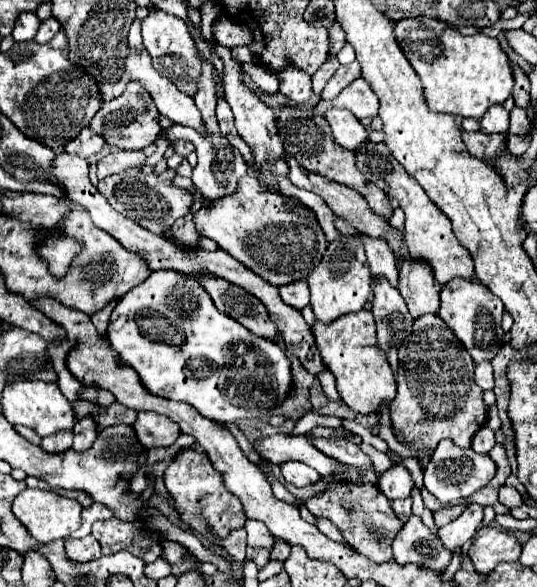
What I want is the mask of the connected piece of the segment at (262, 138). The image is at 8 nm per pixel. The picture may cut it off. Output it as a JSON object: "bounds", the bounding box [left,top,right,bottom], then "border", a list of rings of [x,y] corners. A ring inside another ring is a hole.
{"bounds":[210,38,288,190],"border":[[[212,38],[210,44],[212,44],[216,56],[218,56],[218,58],[222,60],[222,64],[224,64],[224,96],[226,96],[226,102],[230,104],[232,112],[234,112],[236,130],[238,130],[238,134],[250,144],[250,148],[252,148],[252,152],[254,152],[254,156],[256,156],[256,164],[266,172],[266,176],[260,176],[260,182],[262,182],[264,186],[268,186],[270,190],[278,190],[276,182],[272,180],[272,172],[276,172],[276,174],[288,174],[288,166],[286,166],[286,162],[282,160],[282,150],[284,150],[284,148],[282,148],[282,140],[280,140],[278,130],[276,130],[276,124],[274,124],[274,120],[276,120],[274,110],[268,108],[268,106],[248,88],[248,84],[246,84],[244,78],[242,78],[242,76],[244,76],[244,72],[242,72],[242,66],[244,66],[244,64],[232,56],[232,48],[218,44],[214,38]]]}

